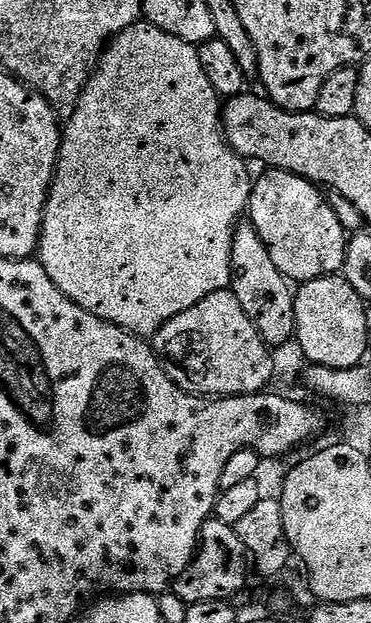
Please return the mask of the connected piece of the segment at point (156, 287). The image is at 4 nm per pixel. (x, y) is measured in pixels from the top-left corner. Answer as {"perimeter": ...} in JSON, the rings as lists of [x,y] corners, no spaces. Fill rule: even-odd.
{"perimeter":[[[145,21],[124,29],[107,43],[94,74],[78,98],[76,109],[68,117],[67,123],[70,124],[65,124],[58,169],[46,199],[46,211],[42,215],[42,240],[38,242],[36,255],[60,293],[67,295],[88,313],[115,323],[125,331],[139,337],[153,337],[165,323],[172,321],[172,317],[180,317],[180,313],[192,309],[192,305],[200,305],[204,297],[229,288],[232,237],[235,227],[250,206],[252,174],[246,168],[249,167],[247,160],[236,154],[226,140],[226,133],[222,130],[222,108],[216,89],[212,89],[212,81],[208,81],[208,73],[204,73],[204,65],[200,65],[195,44],[172,37],[164,33],[164,29],[156,29]]]}

